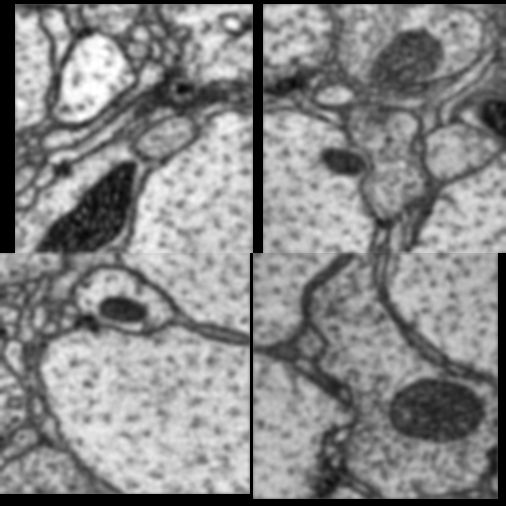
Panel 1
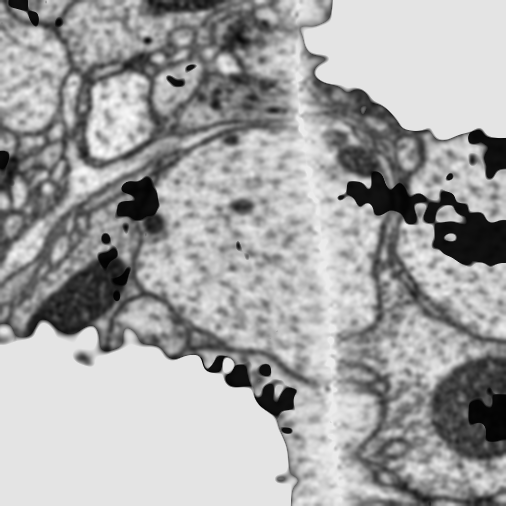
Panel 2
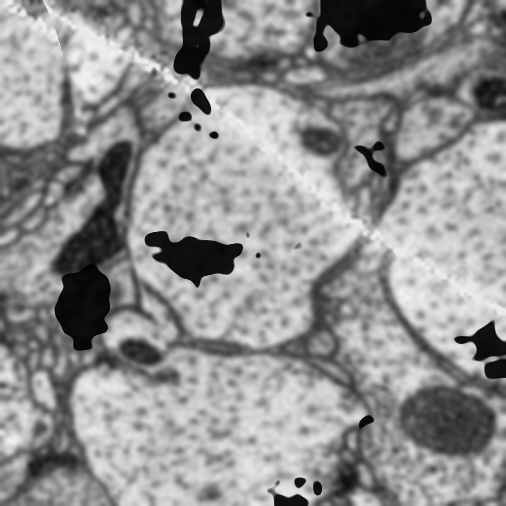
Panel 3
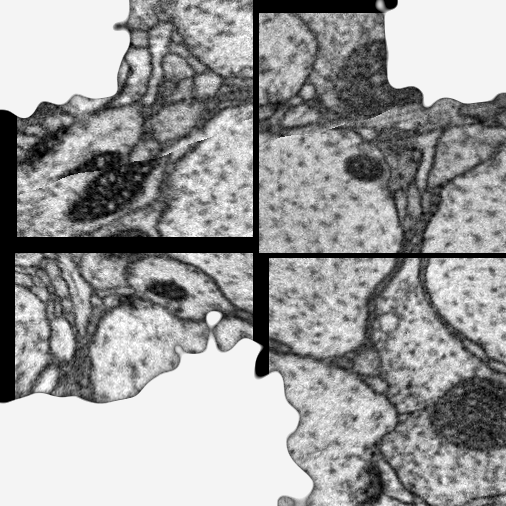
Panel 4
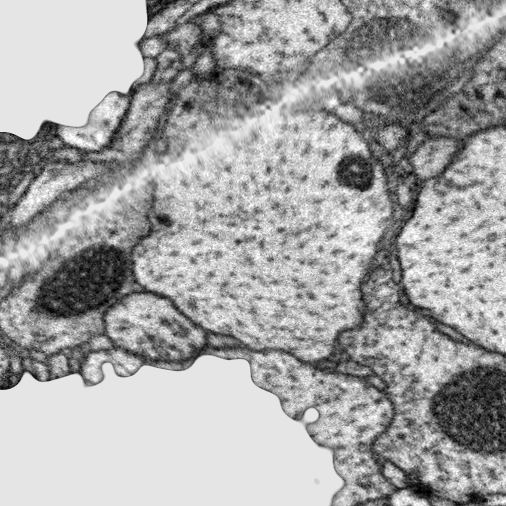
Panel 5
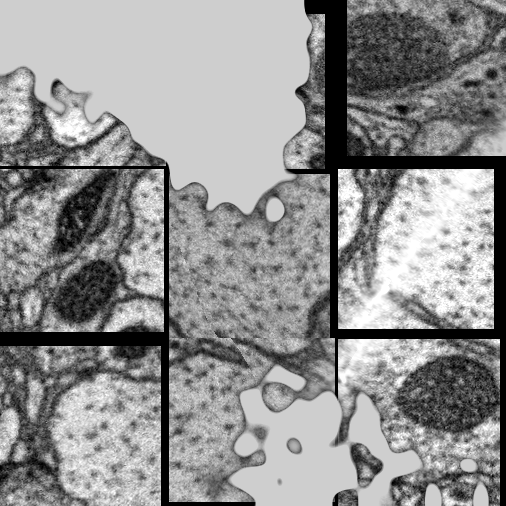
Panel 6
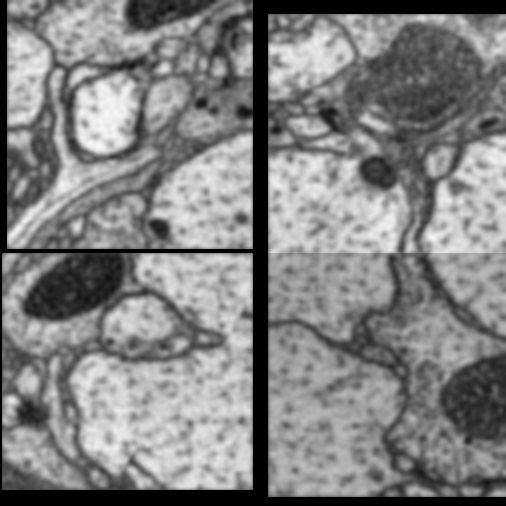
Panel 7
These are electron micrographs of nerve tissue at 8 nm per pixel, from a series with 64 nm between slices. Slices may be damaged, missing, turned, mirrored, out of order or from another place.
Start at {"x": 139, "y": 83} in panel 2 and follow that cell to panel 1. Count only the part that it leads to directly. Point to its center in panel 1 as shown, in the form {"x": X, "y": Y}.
{"x": 95, "y": 73}

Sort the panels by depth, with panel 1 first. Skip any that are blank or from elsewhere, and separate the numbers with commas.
1, 3, 4, 6, 5, 7, 2

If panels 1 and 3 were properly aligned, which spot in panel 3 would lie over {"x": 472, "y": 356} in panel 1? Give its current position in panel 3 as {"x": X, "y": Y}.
{"x": 478, "y": 368}

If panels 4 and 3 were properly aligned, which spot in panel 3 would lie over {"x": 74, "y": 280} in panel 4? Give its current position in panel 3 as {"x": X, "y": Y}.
{"x": 58, "y": 339}

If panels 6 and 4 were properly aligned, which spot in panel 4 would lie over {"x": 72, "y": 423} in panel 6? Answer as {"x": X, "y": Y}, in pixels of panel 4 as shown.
{"x": 120, "y": 354}

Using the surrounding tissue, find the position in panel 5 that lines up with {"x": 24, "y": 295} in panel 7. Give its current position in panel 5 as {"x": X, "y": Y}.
{"x": 25, "y": 299}

